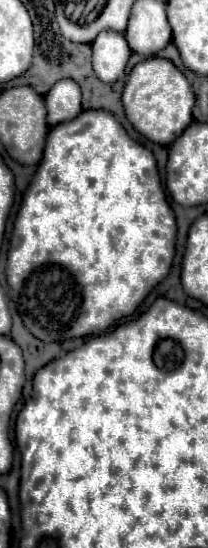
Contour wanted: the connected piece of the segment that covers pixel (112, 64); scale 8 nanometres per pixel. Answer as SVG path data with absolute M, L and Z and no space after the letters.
M103 30L91 42L93 48L93 70L101 82L115 82L127 66L131 56L125 36L113 30Z

